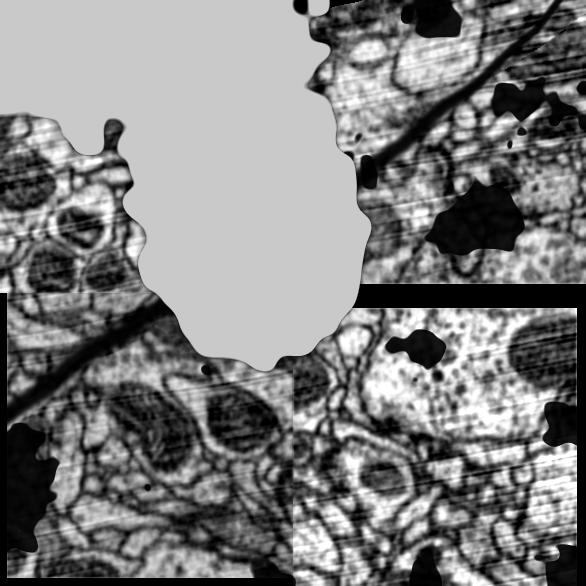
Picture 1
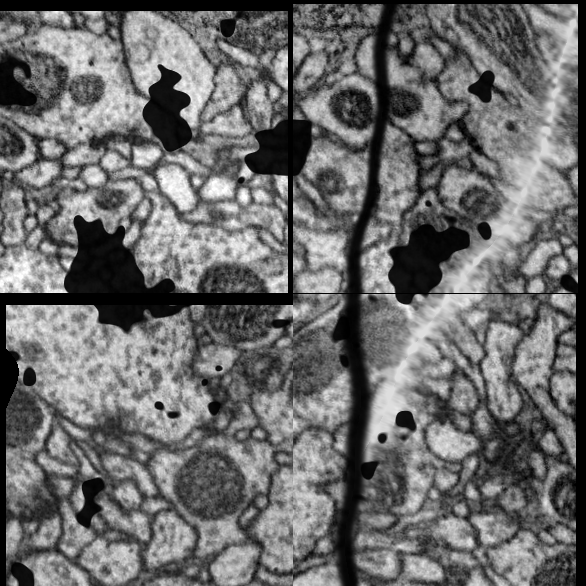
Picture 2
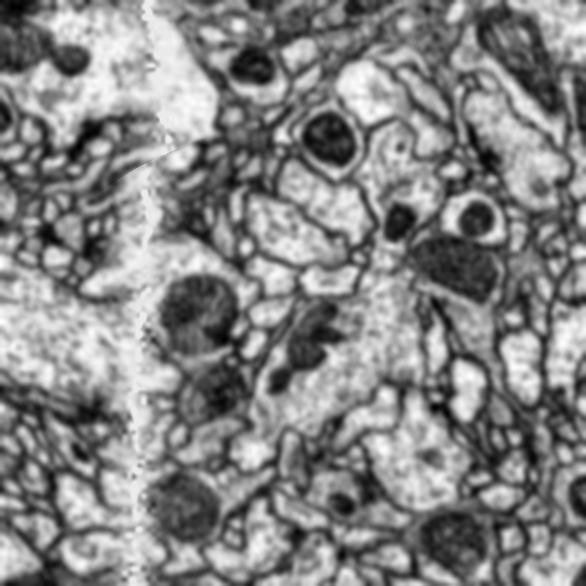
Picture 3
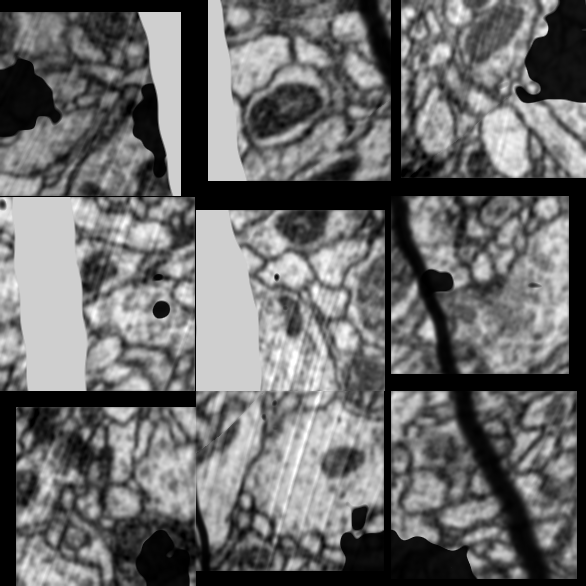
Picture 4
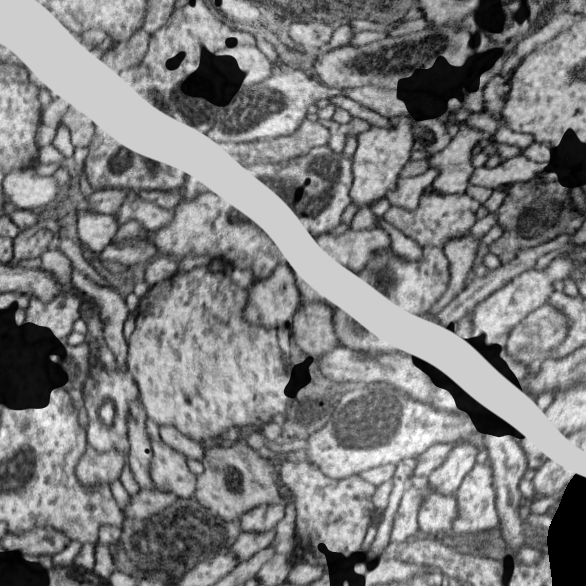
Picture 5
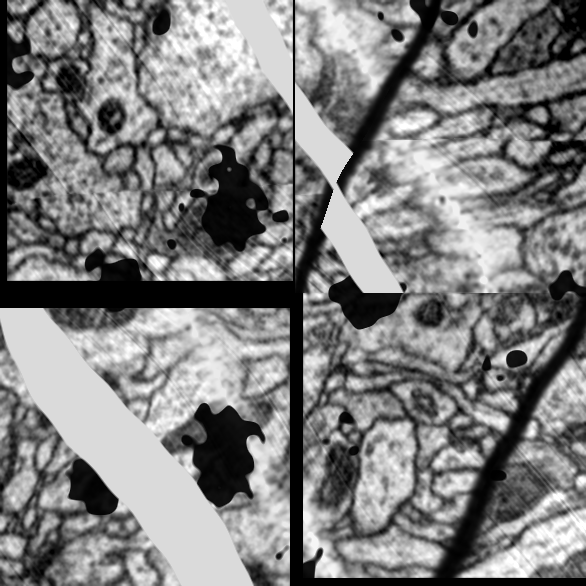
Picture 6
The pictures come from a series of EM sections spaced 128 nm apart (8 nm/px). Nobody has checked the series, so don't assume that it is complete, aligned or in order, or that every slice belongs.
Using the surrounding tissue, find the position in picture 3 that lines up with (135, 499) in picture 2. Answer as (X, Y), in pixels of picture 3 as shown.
(115, 497)

